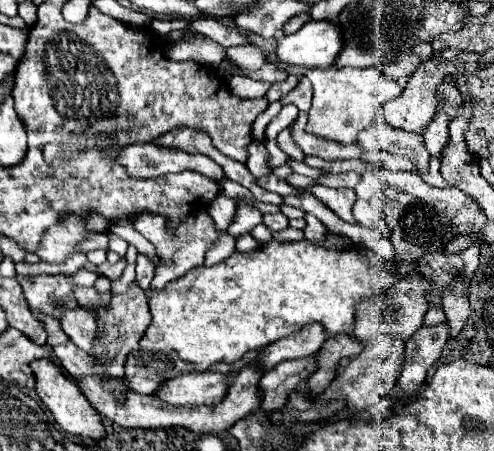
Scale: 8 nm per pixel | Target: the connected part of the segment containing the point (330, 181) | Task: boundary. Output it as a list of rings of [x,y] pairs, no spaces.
[[[342,172],[340,174],[326,174],[317,179],[318,185],[324,185],[331,188],[354,188],[360,182],[358,172]]]

